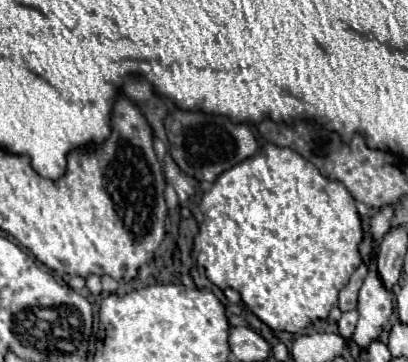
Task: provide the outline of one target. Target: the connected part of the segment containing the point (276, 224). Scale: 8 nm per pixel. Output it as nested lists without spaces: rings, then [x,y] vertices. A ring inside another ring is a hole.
[[[280,148],[278,156],[272,156],[270,162],[262,154],[256,154],[254,158],[248,158],[244,162],[236,164],[234,168],[222,172],[218,176],[218,180],[214,182],[212,190],[202,196],[202,206],[200,208],[202,208],[206,220],[200,226],[200,232],[194,238],[192,256],[196,258],[197,266],[204,268],[206,277],[216,287],[226,288],[226,286],[230,286],[230,288],[238,290],[244,304],[250,308],[250,312],[254,316],[258,316],[272,330],[284,330],[284,332],[296,334],[296,332],[304,330],[310,322],[326,318],[328,312],[332,310],[334,302],[338,300],[340,288],[348,282],[350,274],[358,268],[358,264],[362,264],[362,258],[358,254],[358,244],[362,240],[362,226],[360,226],[360,218],[358,218],[358,210],[356,210],[352,194],[346,190],[346,186],[340,180],[324,178],[314,164],[310,164],[306,158],[302,158],[298,152],[294,152],[290,148]]]

